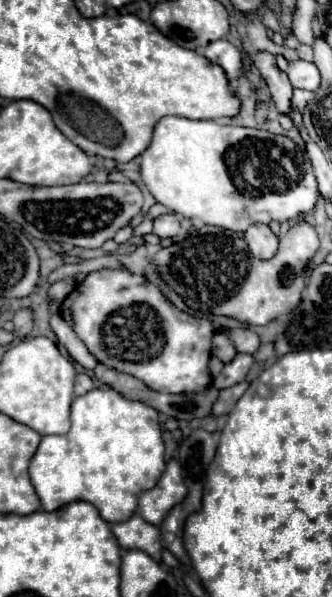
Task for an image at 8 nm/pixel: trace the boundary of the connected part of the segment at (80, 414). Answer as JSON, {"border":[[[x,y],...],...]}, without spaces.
{"border":[[[96,388],[72,402],[72,428],[64,436],[44,436],[30,460],[30,480],[46,512],[70,504],[72,500],[88,500],[106,522],[128,520],[138,506],[138,494],[156,484],[156,476],[164,472],[164,442],[160,418],[154,408],[144,402],[128,400],[114,388]]]}

